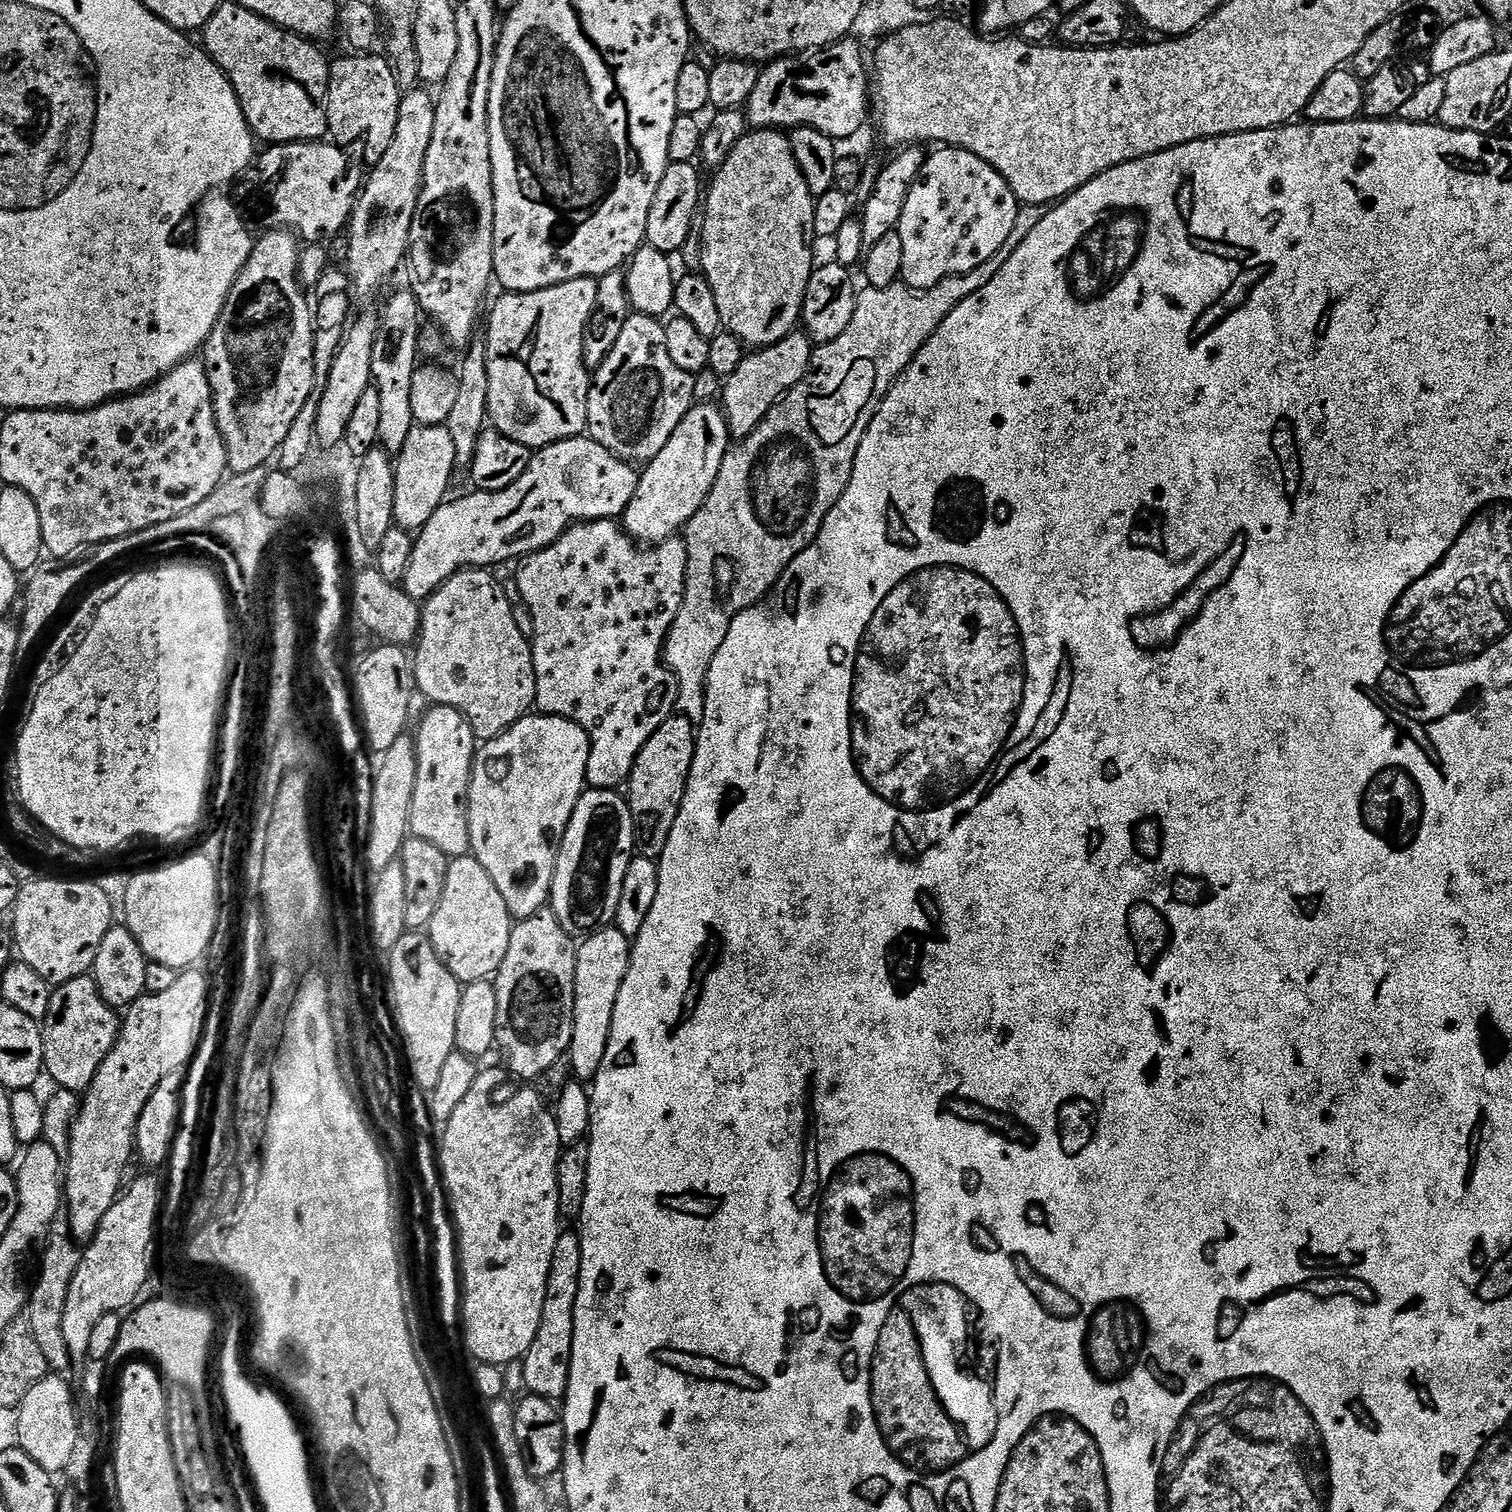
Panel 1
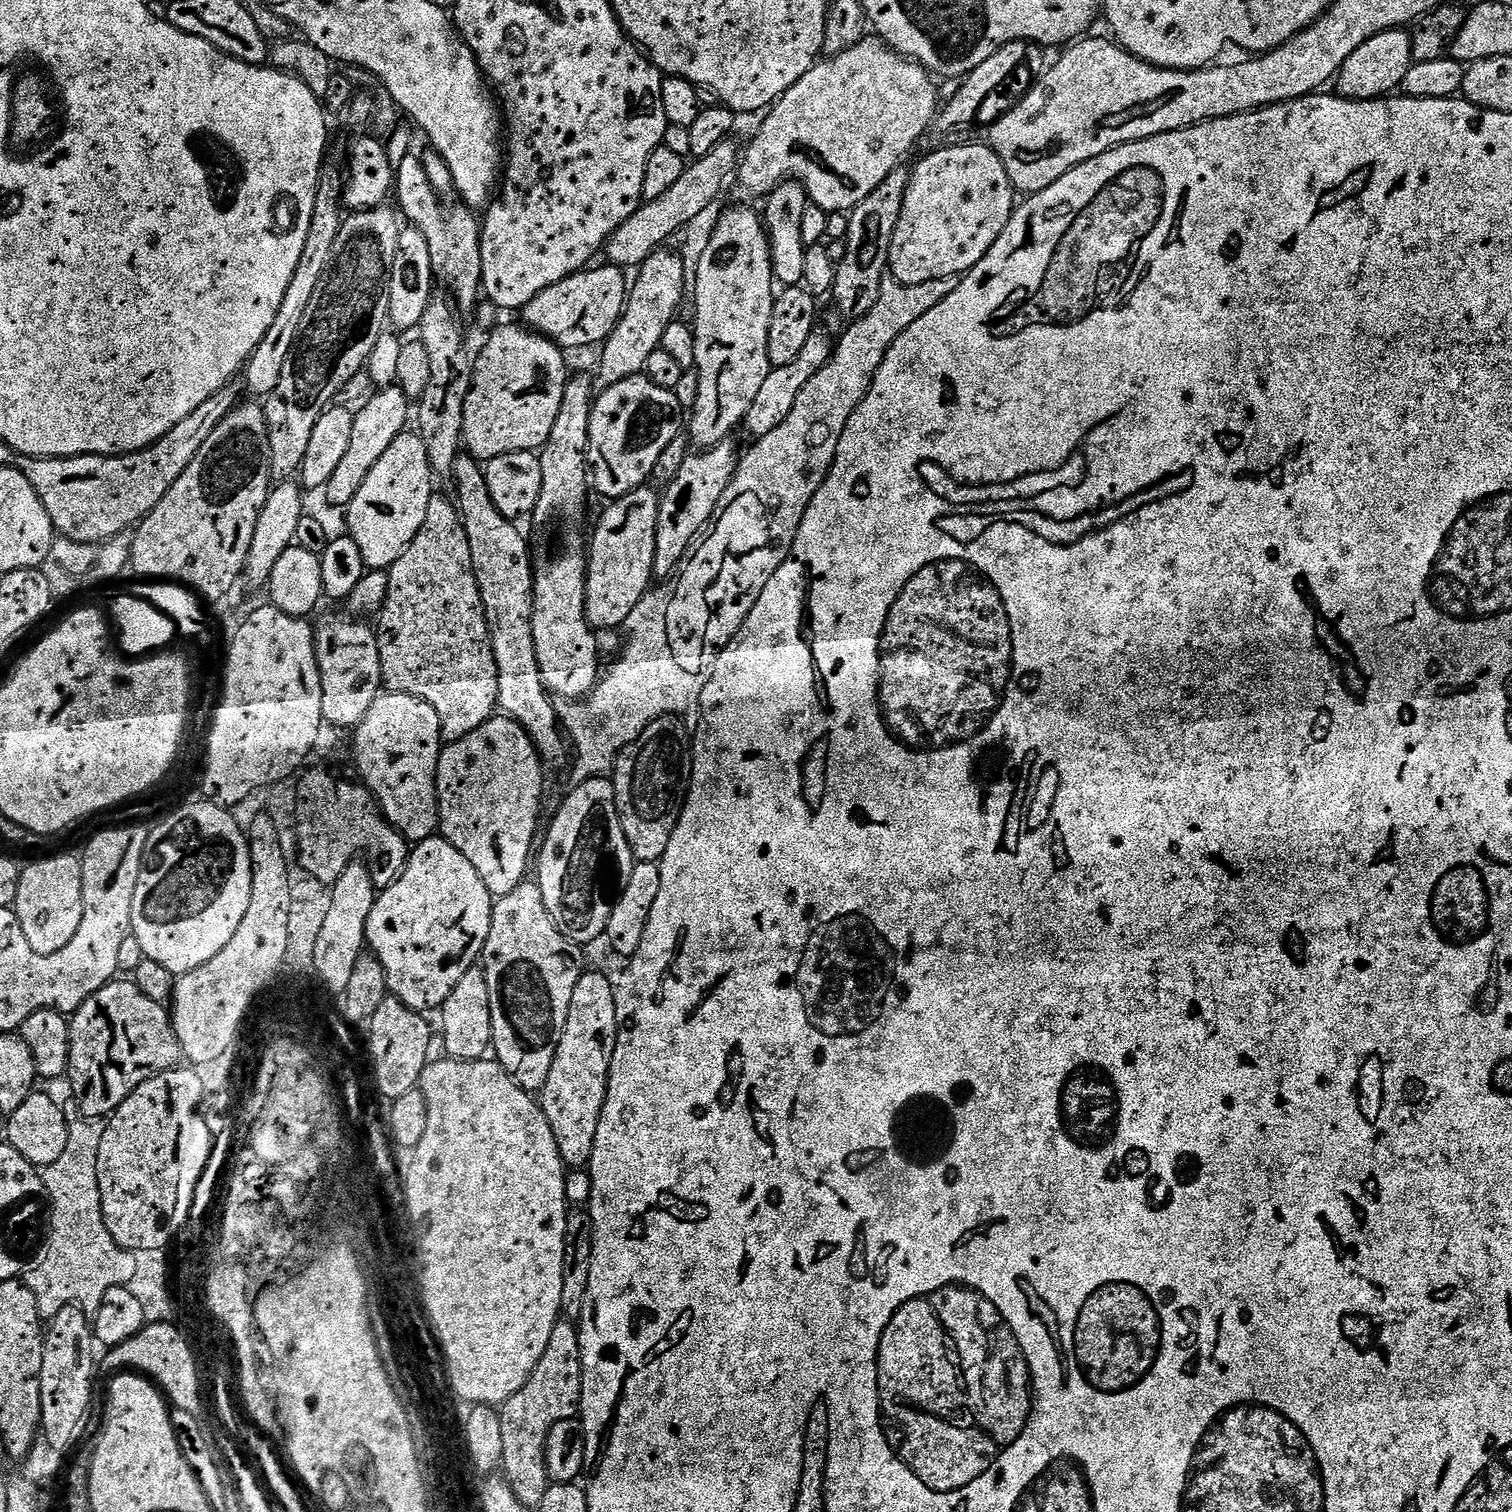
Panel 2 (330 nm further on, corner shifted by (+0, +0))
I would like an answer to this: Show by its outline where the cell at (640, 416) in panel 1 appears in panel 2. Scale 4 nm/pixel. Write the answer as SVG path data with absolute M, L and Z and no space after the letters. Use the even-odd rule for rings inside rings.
M646 374L631 376L603 389L590 414L588 462L594 488L607 498L619 498L649 483L648 475L660 464L664 451L680 432L682 405L673 389L655 384Z

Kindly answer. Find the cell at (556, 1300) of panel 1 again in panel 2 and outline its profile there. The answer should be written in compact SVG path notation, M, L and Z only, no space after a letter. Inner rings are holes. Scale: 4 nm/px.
M561 1318L554 1326L554 1334L550 1334L550 1342L546 1342L546 1354L542 1354L542 1358L530 1374L526 1386L522 1386L522 1390L518 1390L518 1394L511 1396L507 1402L499 1405L498 1408L502 1422L502 1474L514 1490L514 1494L518 1494L518 1502L522 1502L529 1510L539 1509L542 1498L546 1498L546 1490L550 1486L548 1467L546 1466L546 1442L550 1430L554 1430L554 1426L558 1422L577 1419L580 1411L581 1394L580 1329L571 1319Z

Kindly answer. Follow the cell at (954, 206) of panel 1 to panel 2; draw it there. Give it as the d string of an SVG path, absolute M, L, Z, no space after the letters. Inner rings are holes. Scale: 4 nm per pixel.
M987 143L984 144L956 144L953 148L940 148L937 152L932 152L920 165L911 171L908 182L908 190L904 199L904 209L898 218L898 226L894 230L894 242L892 243L892 253L888 259L890 265L891 279L897 280L899 284L921 284L930 282L938 278L950 278L951 276L963 277L965 272L974 267L982 257L994 246L994 242L1003 234L1004 227L1008 224L1014 209L1018 204L1018 196L1012 187L1012 180L1008 176L1008 171L1003 162L998 158L998 154Z

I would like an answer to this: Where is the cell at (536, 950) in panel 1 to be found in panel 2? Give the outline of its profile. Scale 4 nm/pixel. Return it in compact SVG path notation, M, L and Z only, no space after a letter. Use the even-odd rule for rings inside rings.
M539 883L519 884L493 903L490 938L482 957L492 992L491 1051L529 1094L539 1093L550 1078L558 1042L566 1030L570 998L574 998L574 986L586 970L584 952L561 932L546 910Z

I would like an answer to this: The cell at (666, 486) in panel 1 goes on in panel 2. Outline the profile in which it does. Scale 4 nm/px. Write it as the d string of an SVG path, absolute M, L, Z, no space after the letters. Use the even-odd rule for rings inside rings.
M652 486L636 488L630 494L613 499L612 504L600 516L600 525L596 528L596 533L590 536L590 561L588 563L588 623L593 629L600 628L617 628L619 629L626 622L626 618L630 618L630 610L634 610L634 606L638 606L638 602L643 596L649 592L654 584L654 573L656 570L656 531L658 530L658 520L660 518L660 501L662 499L659 491L655 492Z

